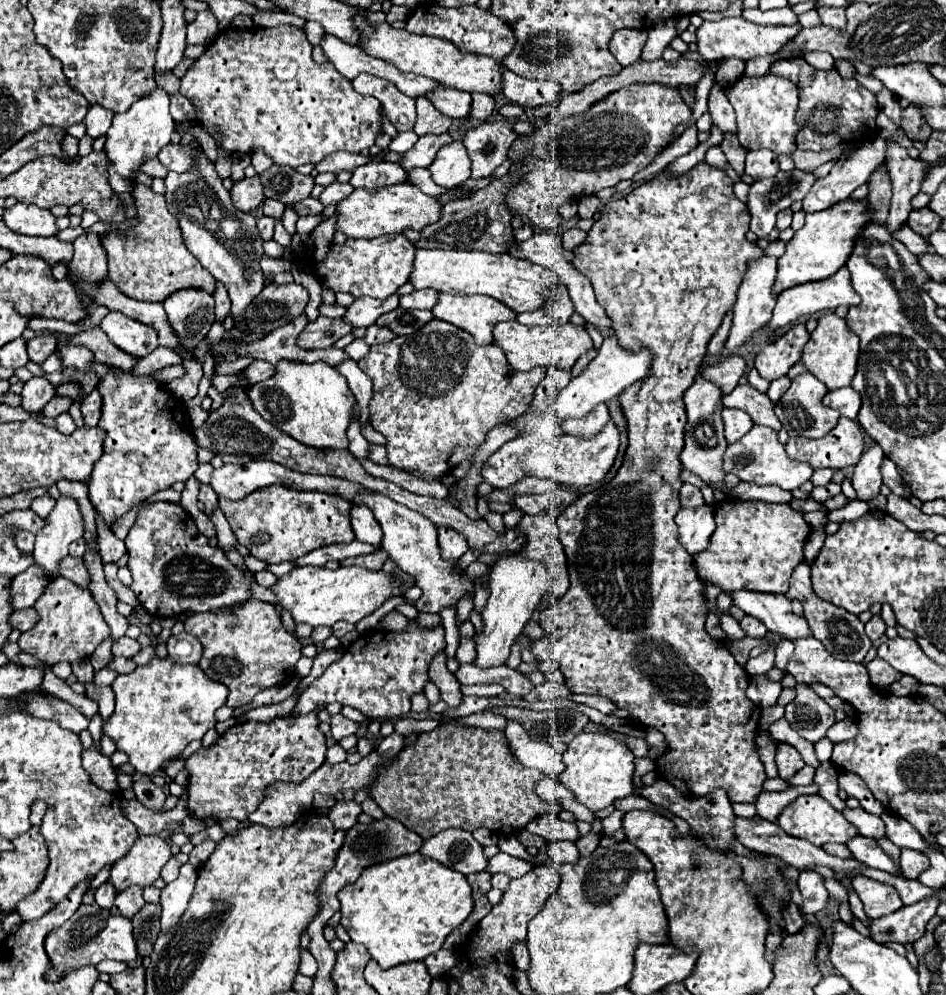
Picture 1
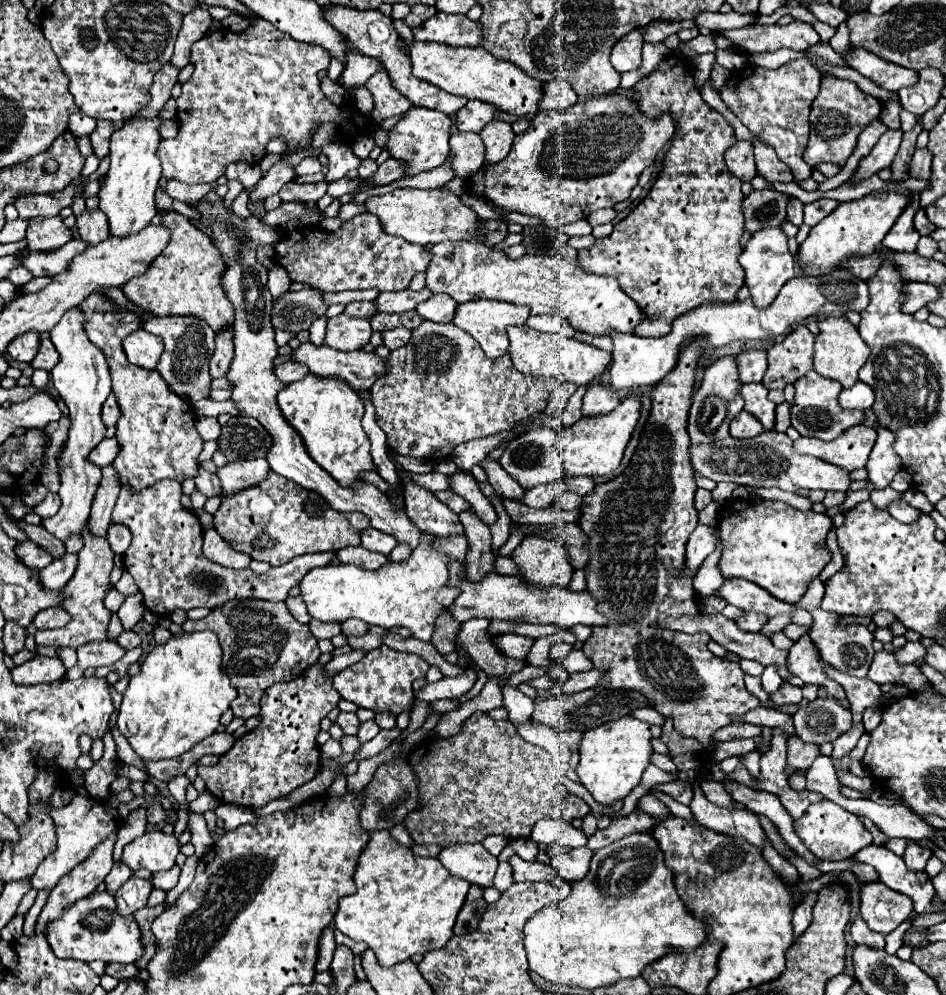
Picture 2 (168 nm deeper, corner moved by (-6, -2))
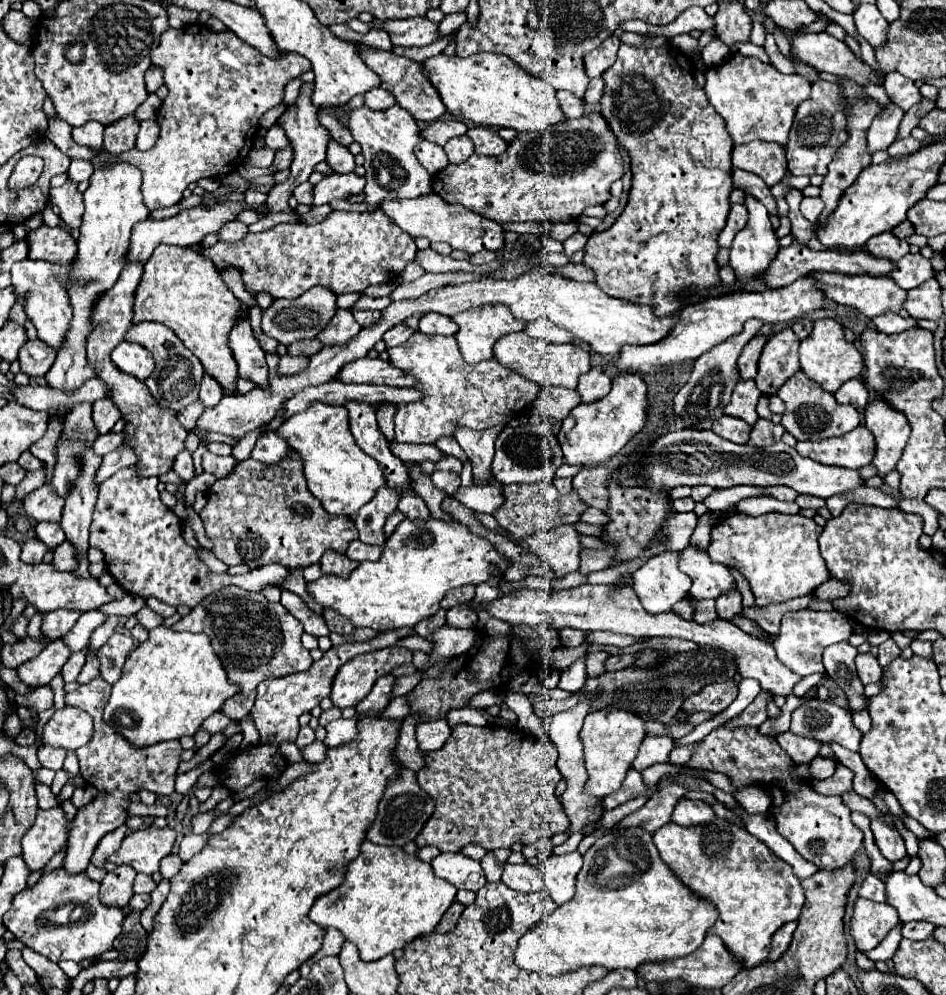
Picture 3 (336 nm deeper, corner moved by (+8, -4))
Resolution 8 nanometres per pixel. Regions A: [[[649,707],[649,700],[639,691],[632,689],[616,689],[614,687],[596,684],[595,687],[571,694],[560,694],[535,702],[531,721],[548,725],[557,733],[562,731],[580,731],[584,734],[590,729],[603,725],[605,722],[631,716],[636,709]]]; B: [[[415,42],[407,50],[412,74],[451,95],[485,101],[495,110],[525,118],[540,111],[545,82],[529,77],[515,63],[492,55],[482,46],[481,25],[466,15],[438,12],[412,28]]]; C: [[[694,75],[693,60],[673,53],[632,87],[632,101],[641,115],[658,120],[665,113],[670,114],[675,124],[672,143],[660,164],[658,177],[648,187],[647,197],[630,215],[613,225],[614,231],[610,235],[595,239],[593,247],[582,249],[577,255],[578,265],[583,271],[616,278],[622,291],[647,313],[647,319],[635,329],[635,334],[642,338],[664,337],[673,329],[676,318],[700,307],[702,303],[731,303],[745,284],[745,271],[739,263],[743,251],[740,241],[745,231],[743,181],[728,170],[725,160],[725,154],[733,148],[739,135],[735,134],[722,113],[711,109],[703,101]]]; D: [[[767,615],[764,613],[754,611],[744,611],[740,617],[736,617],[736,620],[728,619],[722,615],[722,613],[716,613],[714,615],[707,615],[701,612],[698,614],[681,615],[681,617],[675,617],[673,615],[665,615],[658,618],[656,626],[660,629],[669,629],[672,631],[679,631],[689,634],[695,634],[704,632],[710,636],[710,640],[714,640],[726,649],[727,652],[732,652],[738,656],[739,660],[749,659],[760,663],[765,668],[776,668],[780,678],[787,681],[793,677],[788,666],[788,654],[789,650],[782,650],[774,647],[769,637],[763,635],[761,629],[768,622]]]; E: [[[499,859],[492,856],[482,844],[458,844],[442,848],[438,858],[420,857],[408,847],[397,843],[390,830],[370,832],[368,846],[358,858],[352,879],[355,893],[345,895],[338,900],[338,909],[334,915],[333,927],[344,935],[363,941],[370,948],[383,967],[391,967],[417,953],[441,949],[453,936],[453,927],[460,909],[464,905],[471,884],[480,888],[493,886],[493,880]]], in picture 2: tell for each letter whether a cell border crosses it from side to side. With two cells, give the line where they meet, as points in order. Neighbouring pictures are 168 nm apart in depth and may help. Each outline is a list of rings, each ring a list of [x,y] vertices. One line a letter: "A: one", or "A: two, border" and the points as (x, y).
A: one
B: two, border (415, 41), (436, 42), (452, 46), (480, 46)
C: one
D: two, border (735, 621), (744, 630), (760, 632)
E: two, border (438, 858), (439, 862), (453, 876), (463, 878), (471, 883)

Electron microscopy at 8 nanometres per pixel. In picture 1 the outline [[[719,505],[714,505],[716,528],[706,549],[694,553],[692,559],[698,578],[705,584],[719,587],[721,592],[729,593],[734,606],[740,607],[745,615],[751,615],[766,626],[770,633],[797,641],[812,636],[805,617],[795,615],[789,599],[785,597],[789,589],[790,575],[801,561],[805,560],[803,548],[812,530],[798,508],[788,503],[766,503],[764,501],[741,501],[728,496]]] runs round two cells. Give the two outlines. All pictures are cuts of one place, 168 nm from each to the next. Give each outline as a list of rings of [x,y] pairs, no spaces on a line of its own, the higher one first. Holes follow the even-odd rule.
[[[727,498],[714,505],[716,528],[708,547],[692,555],[698,578],[729,594],[740,590],[787,593],[790,575],[805,560],[803,548],[812,532],[804,515],[788,503]]]
[[[740,590],[729,595],[734,606],[740,607],[745,615],[758,619],[770,633],[777,633],[790,641],[812,636],[805,617],[792,612],[789,599],[784,594]]]

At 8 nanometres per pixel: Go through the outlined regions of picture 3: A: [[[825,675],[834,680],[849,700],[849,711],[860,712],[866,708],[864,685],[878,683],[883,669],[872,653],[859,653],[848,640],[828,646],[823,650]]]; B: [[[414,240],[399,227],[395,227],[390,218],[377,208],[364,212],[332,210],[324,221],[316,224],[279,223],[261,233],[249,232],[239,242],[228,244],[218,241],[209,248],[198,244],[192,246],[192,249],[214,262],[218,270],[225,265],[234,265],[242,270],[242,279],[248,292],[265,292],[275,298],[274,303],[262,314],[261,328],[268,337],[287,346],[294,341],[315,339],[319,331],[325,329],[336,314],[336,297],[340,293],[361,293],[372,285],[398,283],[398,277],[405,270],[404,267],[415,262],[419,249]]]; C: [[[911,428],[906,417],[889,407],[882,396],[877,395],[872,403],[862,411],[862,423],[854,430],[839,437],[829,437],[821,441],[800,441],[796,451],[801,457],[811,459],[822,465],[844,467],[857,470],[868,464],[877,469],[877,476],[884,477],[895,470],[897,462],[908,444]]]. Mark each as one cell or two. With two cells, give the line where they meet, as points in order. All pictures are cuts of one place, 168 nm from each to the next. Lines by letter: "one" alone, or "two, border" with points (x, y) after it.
A: two, border (859, 654), (854, 658), (854, 664), (857, 677), (863, 685)
B: two, border (336, 296), (329, 289), (316, 285), (293, 298), (281, 297), (275, 299)
C: two, border (862, 422), (873, 437), (874, 451), (871, 463)

